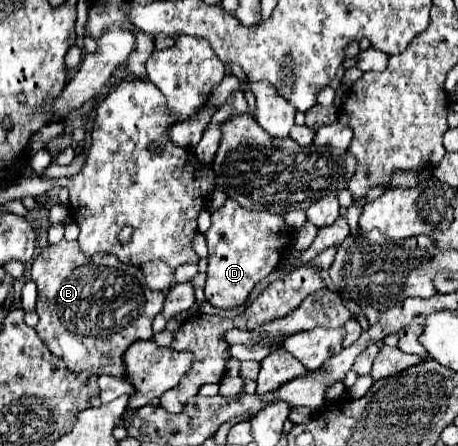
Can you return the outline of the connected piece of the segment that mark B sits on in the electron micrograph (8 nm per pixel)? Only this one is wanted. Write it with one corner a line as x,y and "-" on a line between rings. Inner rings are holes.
61,240
53,246
47,246
33,262
33,282
37,284
37,334
49,352
61,358
71,372
91,372
95,376
109,374
123,380
125,364
123,352
137,340
151,340
153,318
161,312
165,294
153,292
143,282
143,272
137,266
123,264
111,254
83,256
77,242

